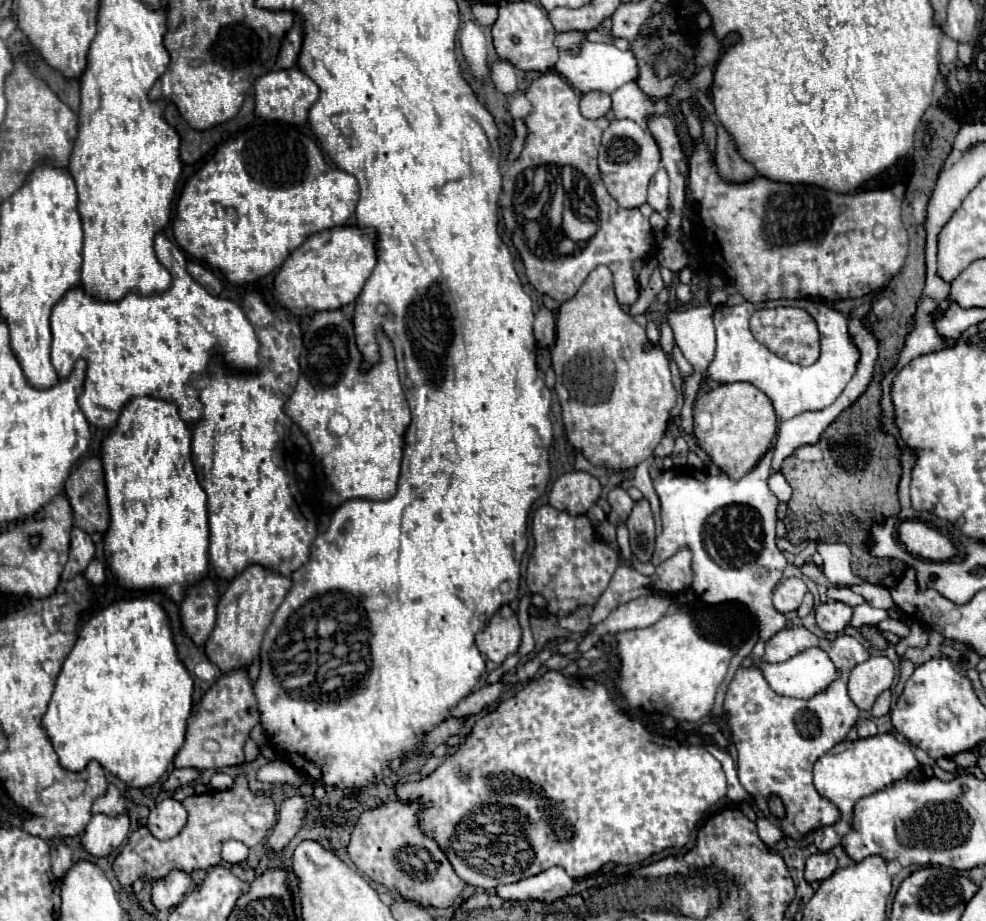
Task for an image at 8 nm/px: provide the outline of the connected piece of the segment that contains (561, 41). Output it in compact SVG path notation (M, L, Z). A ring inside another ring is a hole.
M563 31L563 33L555 33L555 45L557 45L557 49L575 55L575 53L579 53L581 43L585 41L585 37L587 37L587 31Z

